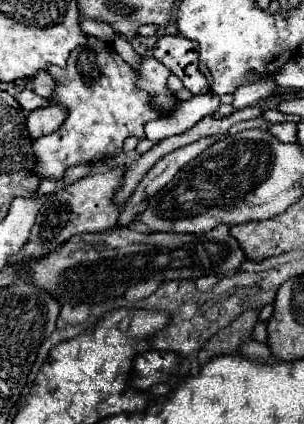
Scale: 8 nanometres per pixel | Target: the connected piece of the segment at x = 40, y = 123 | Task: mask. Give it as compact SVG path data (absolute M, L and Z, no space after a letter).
M47 104L43 108L37 108L35 112L29 114L27 118L27 130L31 134L33 140L37 140L39 136L51 134L57 128L61 128L63 118L67 118L67 108L63 108L63 104Z

